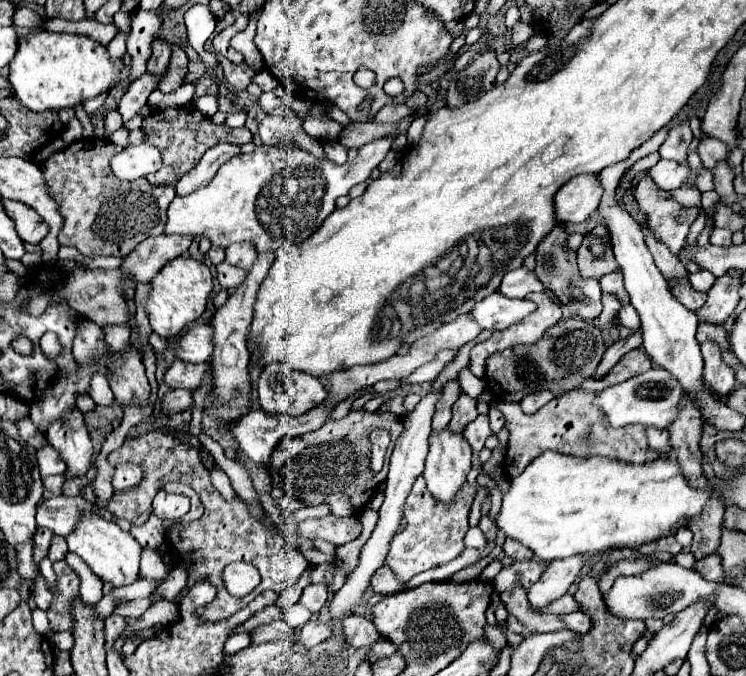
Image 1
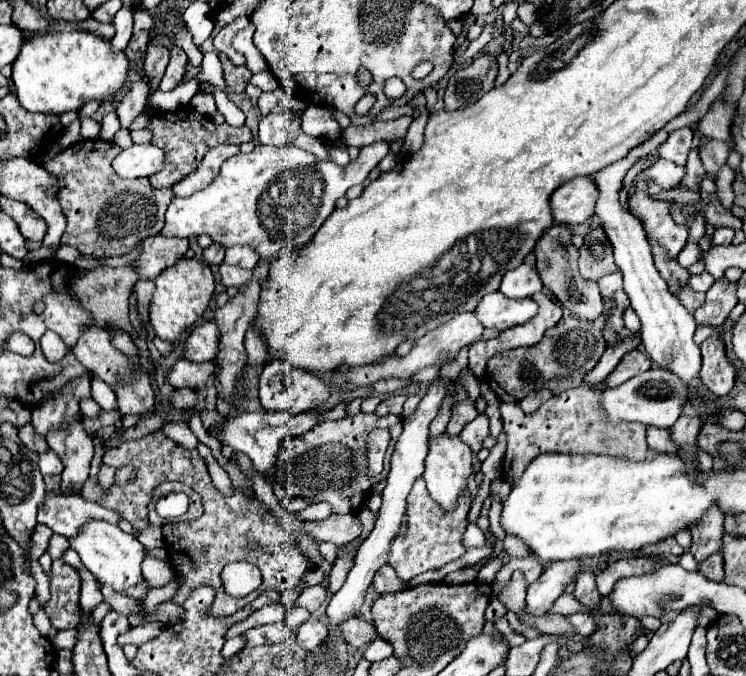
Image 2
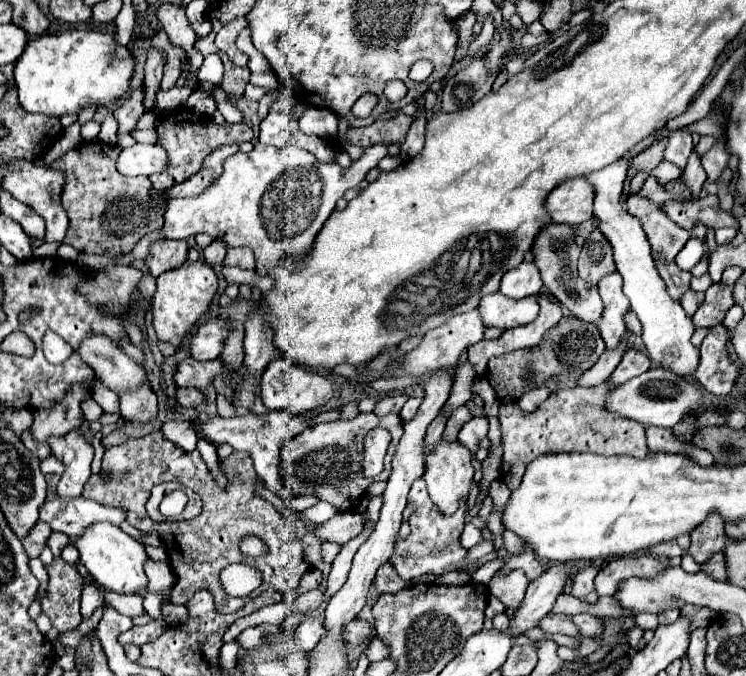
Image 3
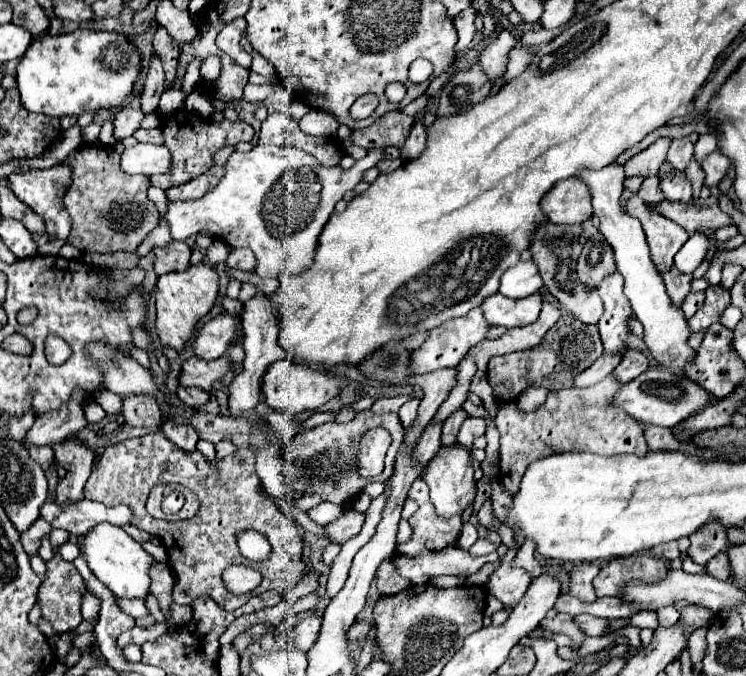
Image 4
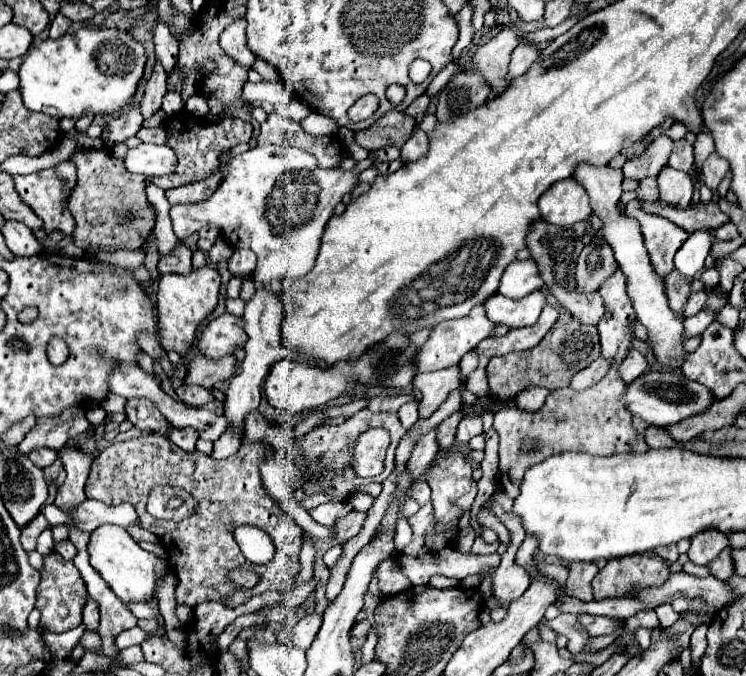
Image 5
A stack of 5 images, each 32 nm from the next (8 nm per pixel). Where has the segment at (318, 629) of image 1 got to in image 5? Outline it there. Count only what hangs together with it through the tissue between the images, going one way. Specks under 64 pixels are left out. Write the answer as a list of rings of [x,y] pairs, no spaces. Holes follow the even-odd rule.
[[[308,614],[304,618],[300,618],[294,626],[292,626],[292,644],[302,648],[302,650],[308,650],[308,646],[312,644],[312,640],[316,638],[318,634],[318,626],[322,624],[322,616],[318,614]]]

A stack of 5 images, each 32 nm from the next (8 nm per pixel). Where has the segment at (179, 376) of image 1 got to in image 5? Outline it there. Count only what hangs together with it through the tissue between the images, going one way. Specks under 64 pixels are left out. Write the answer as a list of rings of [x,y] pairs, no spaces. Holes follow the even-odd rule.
[[[196,356],[188,366],[186,384],[198,384],[204,388],[212,388],[212,384],[220,380],[228,380],[236,374],[236,362],[238,360],[234,356],[224,356],[218,360]]]

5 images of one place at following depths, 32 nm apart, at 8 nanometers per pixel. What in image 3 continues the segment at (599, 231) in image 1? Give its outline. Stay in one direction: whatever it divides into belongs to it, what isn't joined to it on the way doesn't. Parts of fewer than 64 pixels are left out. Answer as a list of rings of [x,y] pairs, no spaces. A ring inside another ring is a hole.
[[[594,230],[582,246],[578,258],[578,276],[584,278],[588,284],[598,284],[606,274],[614,270],[616,264],[612,258],[612,246],[600,230]]]

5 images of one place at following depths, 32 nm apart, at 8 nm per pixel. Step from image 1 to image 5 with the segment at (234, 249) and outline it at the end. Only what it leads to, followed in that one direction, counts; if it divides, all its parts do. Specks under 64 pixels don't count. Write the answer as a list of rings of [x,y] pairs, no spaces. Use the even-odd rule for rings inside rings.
[[[236,248],[232,258],[228,260],[228,270],[234,276],[250,276],[254,268],[256,268],[256,254],[252,254],[250,250]]]

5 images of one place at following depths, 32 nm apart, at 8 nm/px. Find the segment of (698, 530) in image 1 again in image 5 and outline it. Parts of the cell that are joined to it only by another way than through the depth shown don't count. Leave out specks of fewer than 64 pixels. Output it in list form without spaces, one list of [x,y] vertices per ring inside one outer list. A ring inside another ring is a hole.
[[[706,530],[702,534],[696,534],[692,538],[692,546],[688,552],[688,558],[696,566],[708,566],[712,558],[718,558],[718,554],[728,546],[728,536],[720,534],[718,530]]]

